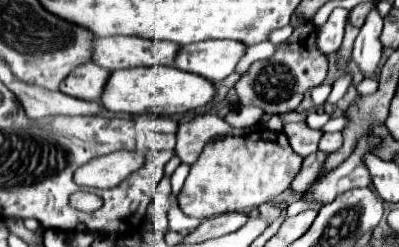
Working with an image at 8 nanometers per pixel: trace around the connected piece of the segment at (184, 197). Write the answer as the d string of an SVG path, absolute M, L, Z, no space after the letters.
M257 129L245 137L223 137L209 141L197 161L190 166L179 193L181 211L187 217L215 217L227 211L243 211L269 203L289 189L301 171L303 157L295 153L285 133Z

